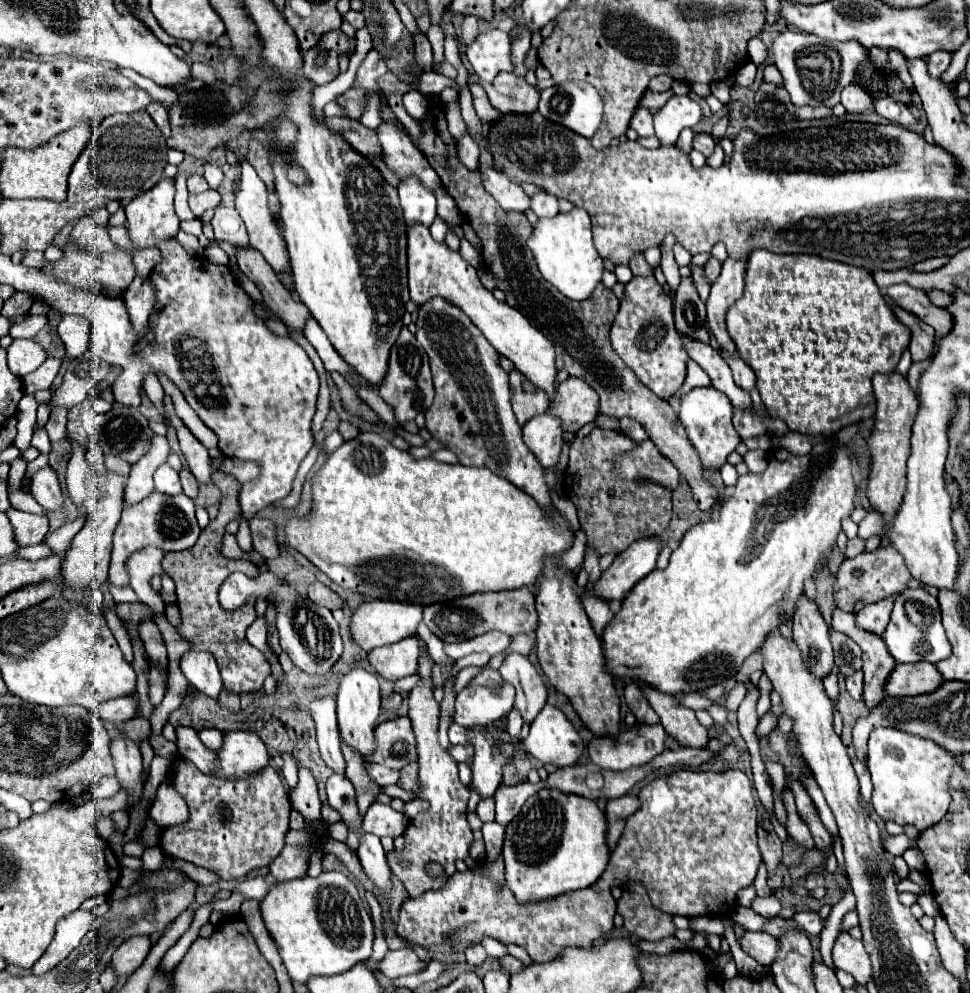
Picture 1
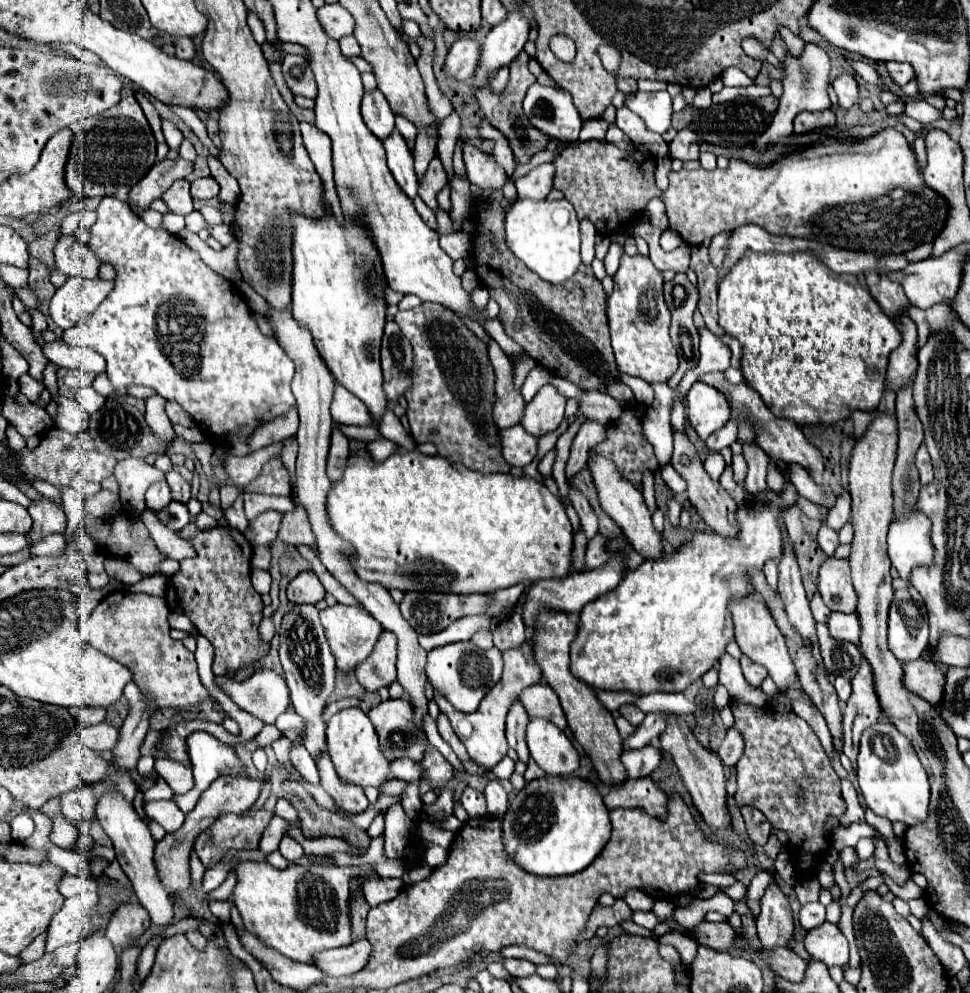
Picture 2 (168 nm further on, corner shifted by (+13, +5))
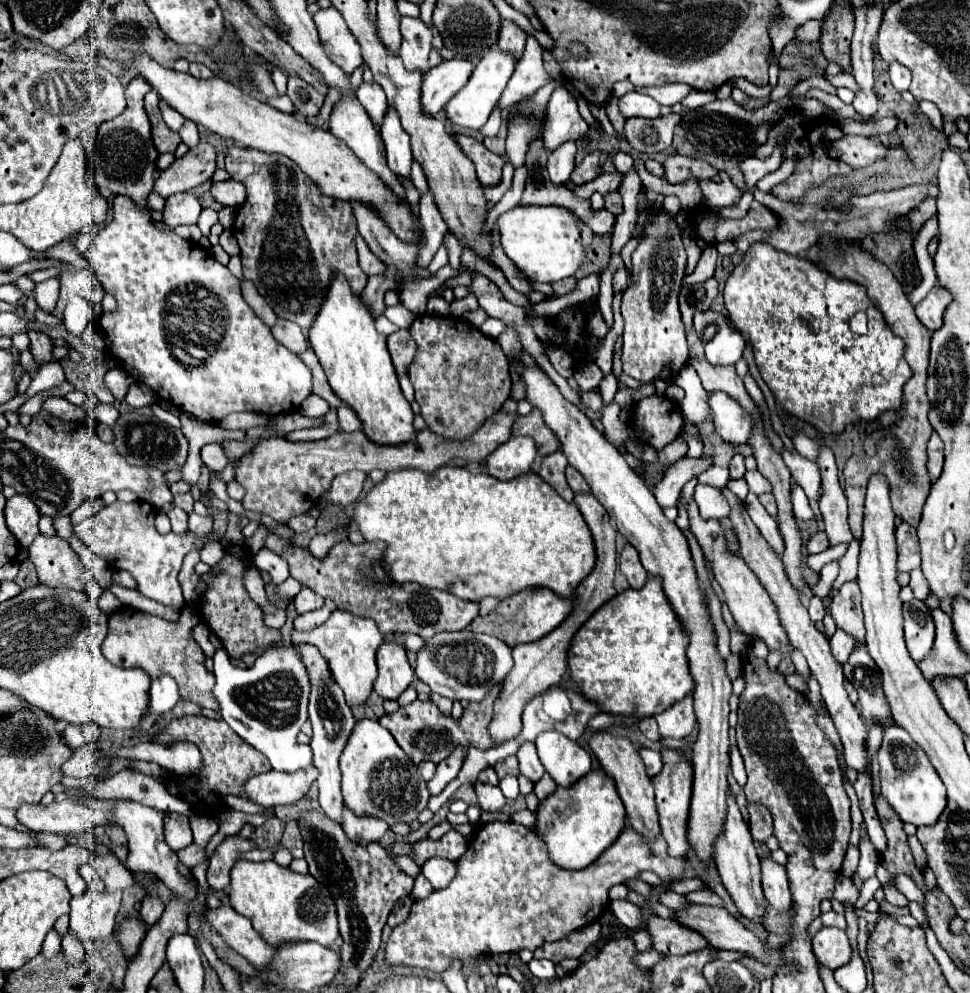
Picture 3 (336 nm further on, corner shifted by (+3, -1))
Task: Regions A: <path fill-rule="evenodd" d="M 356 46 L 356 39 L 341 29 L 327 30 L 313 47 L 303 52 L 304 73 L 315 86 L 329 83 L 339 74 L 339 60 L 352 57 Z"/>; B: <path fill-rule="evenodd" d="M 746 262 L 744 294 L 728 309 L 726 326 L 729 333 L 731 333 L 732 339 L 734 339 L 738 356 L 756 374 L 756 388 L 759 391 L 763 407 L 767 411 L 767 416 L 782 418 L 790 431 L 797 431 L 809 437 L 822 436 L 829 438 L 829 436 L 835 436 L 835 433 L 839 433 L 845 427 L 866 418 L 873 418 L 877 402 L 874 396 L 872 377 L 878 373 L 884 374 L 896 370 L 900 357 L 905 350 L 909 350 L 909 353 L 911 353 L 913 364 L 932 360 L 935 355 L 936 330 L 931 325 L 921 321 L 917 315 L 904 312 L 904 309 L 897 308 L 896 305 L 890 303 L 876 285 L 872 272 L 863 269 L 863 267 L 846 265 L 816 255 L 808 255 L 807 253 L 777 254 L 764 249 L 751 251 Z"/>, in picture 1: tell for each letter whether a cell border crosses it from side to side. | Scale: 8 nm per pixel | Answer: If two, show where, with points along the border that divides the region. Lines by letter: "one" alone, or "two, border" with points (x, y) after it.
A: one
B: two, border (890, 303), (889, 305), (893, 313), (910, 333), (907, 349)

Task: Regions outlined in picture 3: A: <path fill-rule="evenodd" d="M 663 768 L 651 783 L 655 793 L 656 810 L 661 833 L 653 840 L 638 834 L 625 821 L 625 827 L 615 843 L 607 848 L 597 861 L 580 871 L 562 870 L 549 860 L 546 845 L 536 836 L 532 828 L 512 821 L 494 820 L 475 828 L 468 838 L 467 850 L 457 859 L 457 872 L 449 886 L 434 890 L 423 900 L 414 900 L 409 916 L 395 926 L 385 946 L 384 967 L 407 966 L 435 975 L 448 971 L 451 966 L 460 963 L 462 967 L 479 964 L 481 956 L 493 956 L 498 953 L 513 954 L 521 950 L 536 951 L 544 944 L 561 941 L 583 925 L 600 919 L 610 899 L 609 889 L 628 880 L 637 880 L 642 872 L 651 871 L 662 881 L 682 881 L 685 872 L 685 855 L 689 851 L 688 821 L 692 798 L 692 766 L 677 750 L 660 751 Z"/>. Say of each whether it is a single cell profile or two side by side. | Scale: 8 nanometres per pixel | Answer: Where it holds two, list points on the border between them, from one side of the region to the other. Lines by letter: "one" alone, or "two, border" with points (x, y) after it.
A: two, border (661, 832), (668, 852), (675, 857), (684, 856)

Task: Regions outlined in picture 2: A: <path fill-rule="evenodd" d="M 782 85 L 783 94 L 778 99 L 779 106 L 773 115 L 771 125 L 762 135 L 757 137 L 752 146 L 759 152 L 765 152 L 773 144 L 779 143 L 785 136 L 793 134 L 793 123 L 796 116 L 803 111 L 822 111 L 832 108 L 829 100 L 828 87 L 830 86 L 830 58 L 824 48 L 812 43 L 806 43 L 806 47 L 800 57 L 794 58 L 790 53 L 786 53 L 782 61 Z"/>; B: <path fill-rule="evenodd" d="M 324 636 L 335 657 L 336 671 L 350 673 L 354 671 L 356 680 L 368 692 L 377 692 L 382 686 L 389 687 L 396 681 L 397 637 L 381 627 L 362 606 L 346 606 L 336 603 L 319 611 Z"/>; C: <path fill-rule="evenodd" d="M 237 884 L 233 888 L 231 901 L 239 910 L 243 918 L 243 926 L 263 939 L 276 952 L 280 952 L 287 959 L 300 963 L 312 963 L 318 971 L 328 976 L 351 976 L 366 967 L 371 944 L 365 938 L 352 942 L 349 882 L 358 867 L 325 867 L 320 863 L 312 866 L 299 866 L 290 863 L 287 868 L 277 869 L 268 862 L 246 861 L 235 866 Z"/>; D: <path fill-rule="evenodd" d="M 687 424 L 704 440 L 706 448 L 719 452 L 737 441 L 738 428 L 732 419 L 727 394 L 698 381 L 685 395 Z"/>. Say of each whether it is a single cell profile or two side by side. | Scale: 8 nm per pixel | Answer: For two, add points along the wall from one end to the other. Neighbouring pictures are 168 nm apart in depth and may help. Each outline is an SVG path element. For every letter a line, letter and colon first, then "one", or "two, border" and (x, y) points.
A: one
B: two, border (384, 630), (377, 637), (372, 650), (354, 671)
C: two, border (352, 943), (317, 950), (309, 958), (311, 962)
D: two, border (731, 419), (713, 431), (706, 440)

